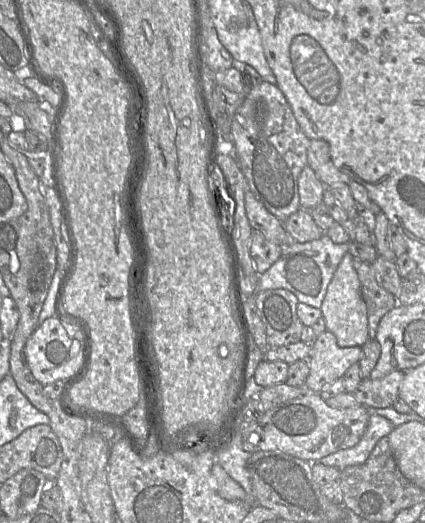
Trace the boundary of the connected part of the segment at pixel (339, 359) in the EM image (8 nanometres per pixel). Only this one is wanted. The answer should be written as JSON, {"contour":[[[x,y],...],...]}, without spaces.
{"contour":[[[328,330],[316,336],[308,359],[307,391],[319,393],[326,385],[343,377],[347,369],[360,360],[361,351],[359,346],[340,347],[335,335]]]}

